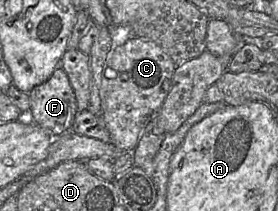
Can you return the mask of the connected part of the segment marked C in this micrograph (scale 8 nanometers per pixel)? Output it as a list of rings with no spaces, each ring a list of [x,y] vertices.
[[[130,37],[107,55],[100,87],[102,116],[111,142],[122,151],[133,151],[149,121],[159,112],[169,90],[176,65],[154,41]]]

